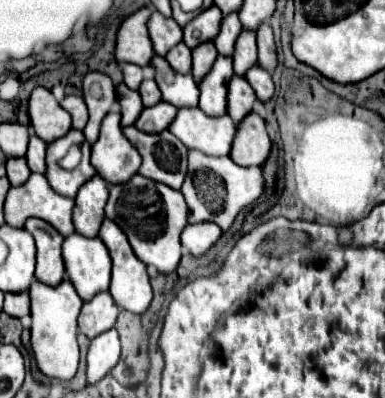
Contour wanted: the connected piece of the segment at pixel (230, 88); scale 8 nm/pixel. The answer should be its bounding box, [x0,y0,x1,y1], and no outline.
[227,77,255,123]

